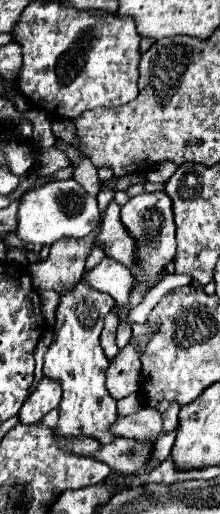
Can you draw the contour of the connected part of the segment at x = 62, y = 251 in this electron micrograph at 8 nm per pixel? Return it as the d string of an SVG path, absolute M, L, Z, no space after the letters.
M93 232L87 236L87 240L59 240L51 246L51 254L41 264L29 266L29 276L35 284L35 288L49 288L59 294L65 294L67 290L73 290L83 272L85 272L85 260L91 252L91 240L97 236Z

